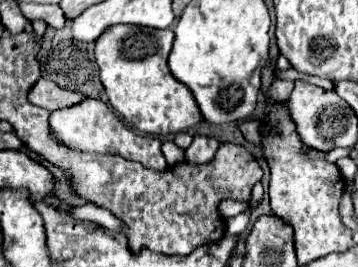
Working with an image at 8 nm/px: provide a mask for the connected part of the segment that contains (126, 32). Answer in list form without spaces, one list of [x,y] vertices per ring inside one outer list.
[[[112,25],[100,39],[96,39],[96,63],[100,81],[106,89],[110,105],[134,129],[150,135],[176,135],[186,133],[202,123],[200,107],[192,91],[182,85],[168,69],[168,53],[172,49],[174,33],[170,29],[144,27],[144,37],[138,27]]]

